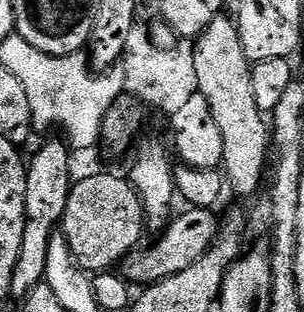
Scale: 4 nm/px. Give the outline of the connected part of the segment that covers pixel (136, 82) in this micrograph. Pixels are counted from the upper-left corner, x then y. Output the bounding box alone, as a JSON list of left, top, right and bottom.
[121,17,199,116]

